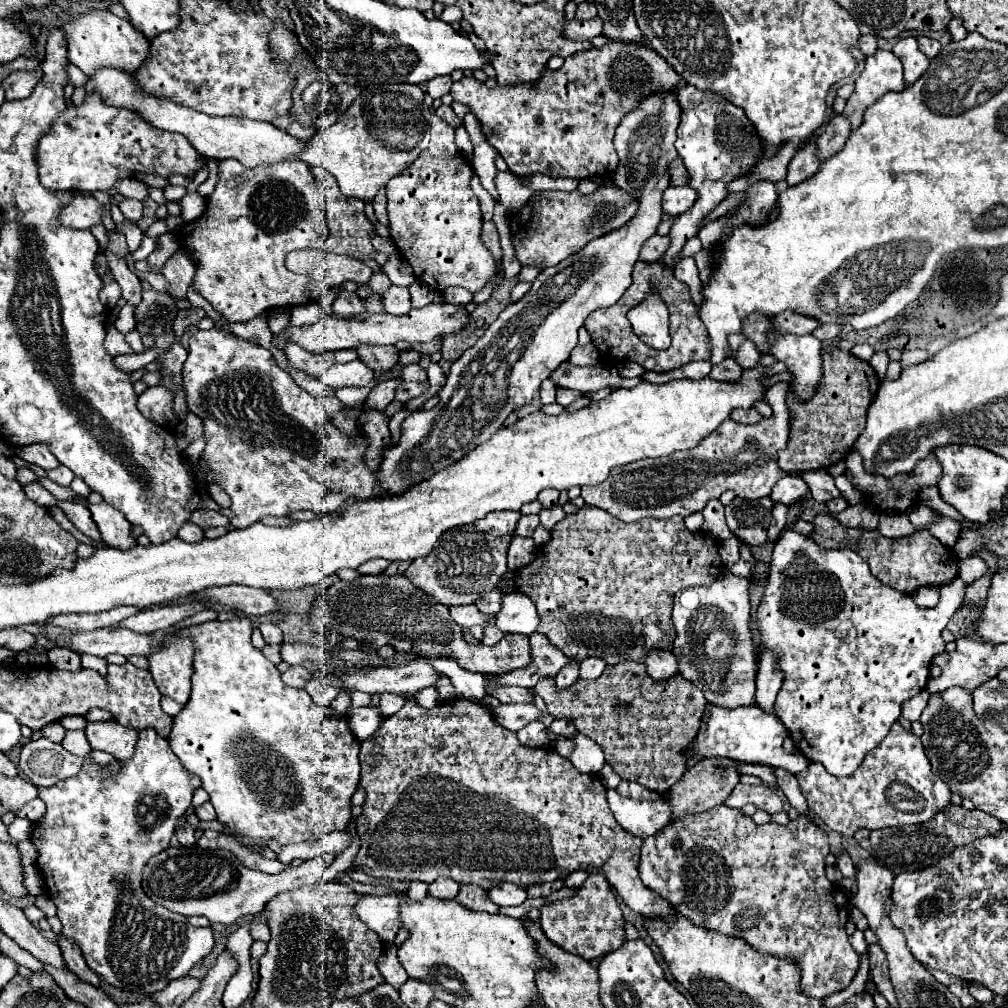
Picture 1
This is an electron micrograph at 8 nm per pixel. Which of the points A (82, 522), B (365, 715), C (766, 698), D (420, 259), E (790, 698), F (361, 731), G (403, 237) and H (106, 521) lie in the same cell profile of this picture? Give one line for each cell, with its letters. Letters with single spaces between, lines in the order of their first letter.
A
B F
C
D G
E
H

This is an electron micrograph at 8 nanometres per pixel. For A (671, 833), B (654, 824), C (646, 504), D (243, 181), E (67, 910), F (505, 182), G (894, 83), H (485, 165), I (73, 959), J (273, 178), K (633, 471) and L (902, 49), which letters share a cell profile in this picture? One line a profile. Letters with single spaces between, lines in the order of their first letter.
A
B
C K
D J
E
F
G
H
I
L

